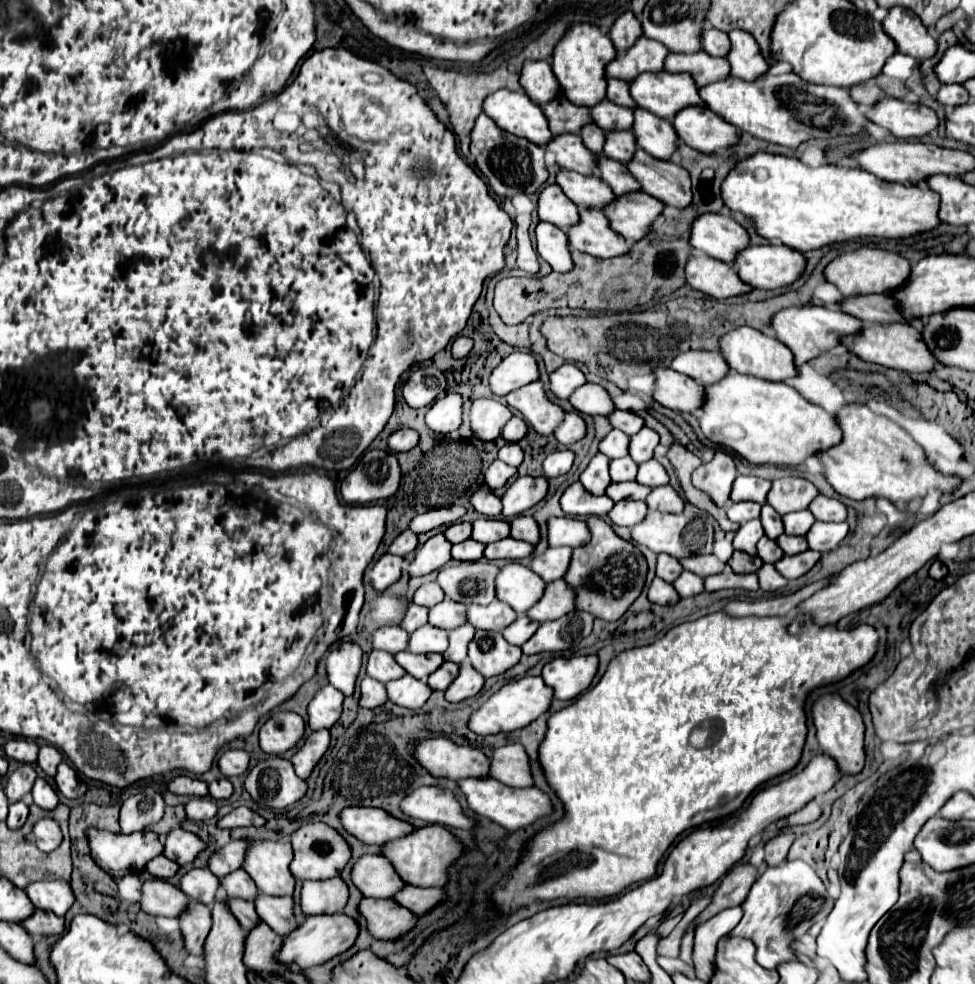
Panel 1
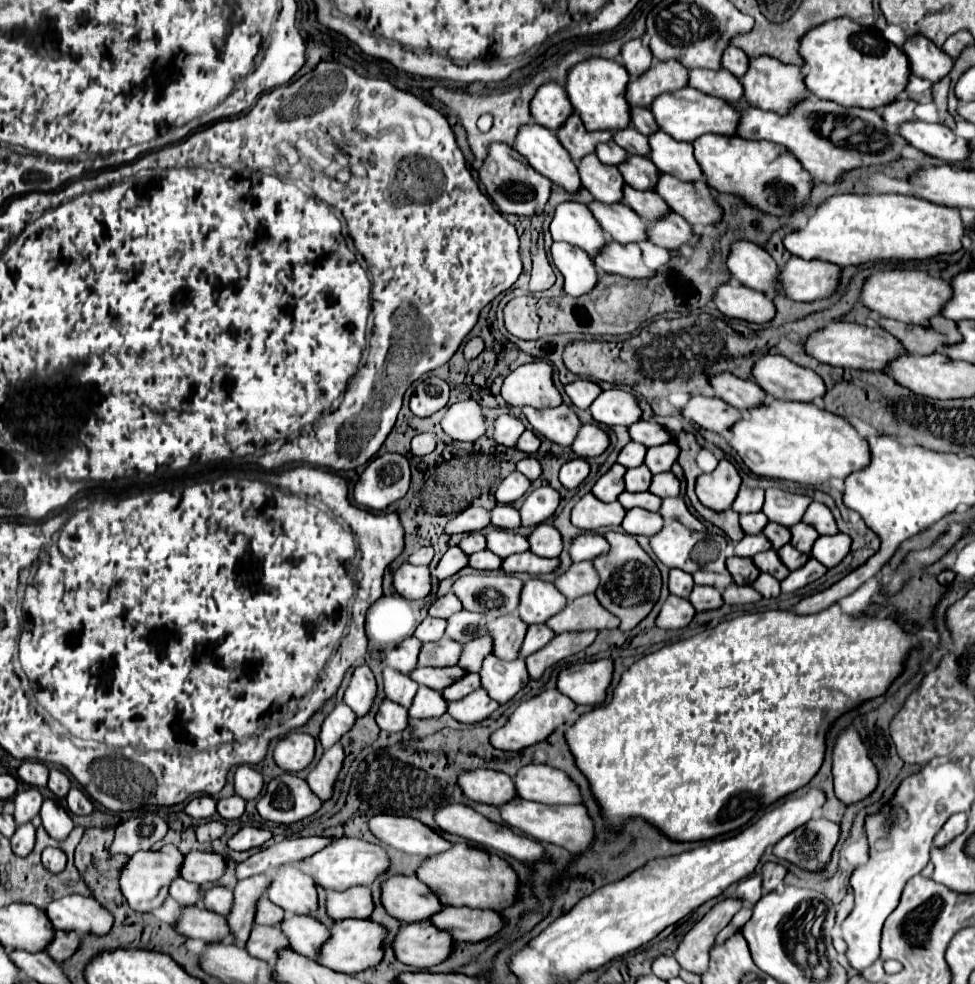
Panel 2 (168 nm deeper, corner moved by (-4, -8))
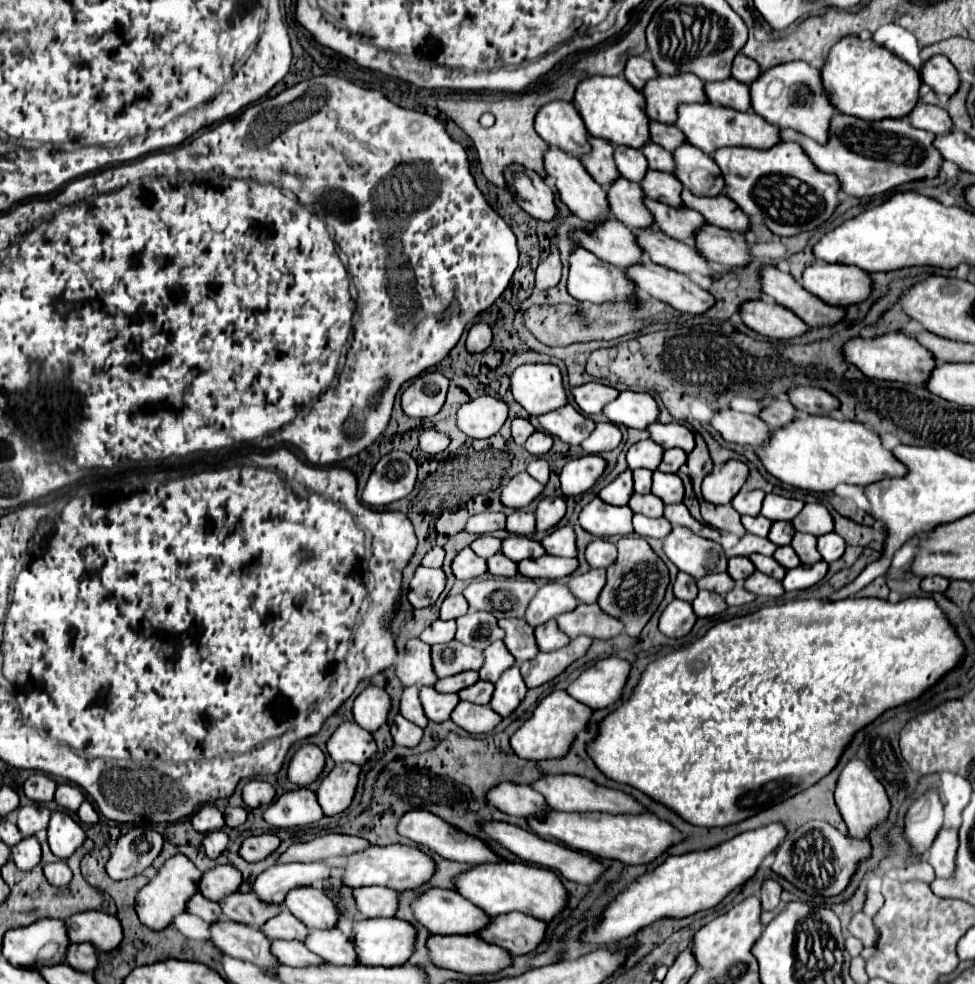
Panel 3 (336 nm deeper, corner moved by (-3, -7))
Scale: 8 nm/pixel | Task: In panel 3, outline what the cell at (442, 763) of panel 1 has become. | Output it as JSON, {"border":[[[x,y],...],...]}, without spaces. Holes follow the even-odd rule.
{"border":[[[501,783],[489,791],[487,799],[503,813],[525,819],[545,817],[545,813],[551,811],[551,807],[545,805],[545,797],[541,797],[541,793],[537,793],[531,785]]]}

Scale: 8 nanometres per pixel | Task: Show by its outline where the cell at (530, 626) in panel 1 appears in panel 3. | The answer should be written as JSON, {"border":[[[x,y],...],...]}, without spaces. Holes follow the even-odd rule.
{"border":[[[555,619],[539,625],[535,629],[535,637],[537,637],[537,645],[541,651],[555,651],[555,649],[569,645],[569,641],[571,641],[565,633],[561,633],[561,629],[557,629]]]}

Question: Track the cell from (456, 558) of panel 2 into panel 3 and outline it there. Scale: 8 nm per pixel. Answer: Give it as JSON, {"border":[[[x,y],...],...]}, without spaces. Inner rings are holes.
{"border":[[[463,549],[455,561],[453,561],[453,573],[457,579],[469,581],[475,577],[481,577],[483,573],[487,573],[487,561],[483,557],[477,557],[473,553],[473,549]]]}

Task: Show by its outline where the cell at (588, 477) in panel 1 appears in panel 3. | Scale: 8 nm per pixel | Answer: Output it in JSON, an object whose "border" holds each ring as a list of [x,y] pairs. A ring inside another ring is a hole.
{"border":[[[629,469],[621,473],[613,483],[603,487],[599,493],[599,497],[611,505],[627,505],[631,495],[633,495],[633,477]]]}

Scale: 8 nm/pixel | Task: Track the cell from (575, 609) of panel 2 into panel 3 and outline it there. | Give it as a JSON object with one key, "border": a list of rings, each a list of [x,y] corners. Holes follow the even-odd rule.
{"border":[[[579,603],[579,607],[575,611],[559,615],[557,623],[559,623],[559,629],[563,633],[567,633],[571,639],[579,637],[579,635],[587,635],[587,637],[605,641],[605,639],[613,639],[619,633],[623,633],[621,621],[601,613],[597,603],[593,603],[593,605]]]}

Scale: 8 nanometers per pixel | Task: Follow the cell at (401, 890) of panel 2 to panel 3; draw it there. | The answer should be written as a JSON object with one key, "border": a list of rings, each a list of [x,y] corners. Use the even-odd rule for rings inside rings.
{"border":[[[437,887],[413,901],[413,913],[431,933],[441,935],[475,935],[489,917],[459,893]]]}

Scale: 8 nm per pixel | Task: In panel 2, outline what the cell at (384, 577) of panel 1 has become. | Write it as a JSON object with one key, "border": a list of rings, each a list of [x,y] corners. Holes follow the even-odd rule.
{"border":[[[406,562],[394,572],[392,584],[404,598],[424,598],[430,594],[428,566],[414,566]]]}

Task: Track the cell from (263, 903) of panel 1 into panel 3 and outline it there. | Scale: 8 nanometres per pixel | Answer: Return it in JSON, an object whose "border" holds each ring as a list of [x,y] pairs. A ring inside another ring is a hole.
{"border":[[[339,929],[311,931],[305,939],[305,947],[331,965],[359,965],[357,955],[353,953],[353,943]]]}

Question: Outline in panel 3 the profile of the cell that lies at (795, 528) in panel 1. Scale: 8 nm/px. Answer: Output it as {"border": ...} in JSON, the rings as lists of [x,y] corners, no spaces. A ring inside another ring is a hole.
{"border":[[[795,533],[791,547],[795,549],[801,563],[805,563],[805,565],[813,565],[821,559],[821,555],[817,551],[817,537],[813,537],[809,533]]]}

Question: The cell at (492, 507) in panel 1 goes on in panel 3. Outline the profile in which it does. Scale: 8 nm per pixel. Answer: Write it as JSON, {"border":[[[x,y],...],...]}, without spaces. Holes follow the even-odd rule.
{"border":[[[523,509],[511,511],[507,515],[507,531],[513,533],[513,535],[531,535],[531,533],[535,533],[537,527],[535,527],[533,513],[523,511]]]}

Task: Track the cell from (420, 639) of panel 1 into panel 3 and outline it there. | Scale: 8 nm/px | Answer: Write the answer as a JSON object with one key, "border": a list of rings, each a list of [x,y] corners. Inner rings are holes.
{"border":[[[449,641],[443,645],[433,645],[433,669],[439,679],[463,673],[463,671],[477,671],[483,665],[483,653],[463,645],[459,641]]]}

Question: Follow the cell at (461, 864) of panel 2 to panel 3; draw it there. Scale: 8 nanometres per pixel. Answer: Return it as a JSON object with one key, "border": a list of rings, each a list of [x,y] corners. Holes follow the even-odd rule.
{"border":[[[511,861],[475,865],[469,871],[457,875],[455,885],[465,899],[481,907],[491,917],[519,911],[541,921],[551,921],[557,913],[561,913],[561,909],[567,905],[569,899],[569,893],[563,887],[557,873],[543,867],[535,867],[527,863],[511,863]]]}

